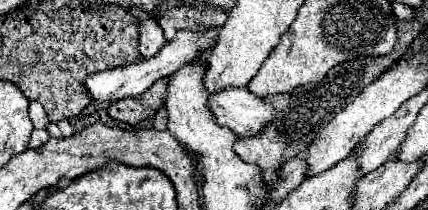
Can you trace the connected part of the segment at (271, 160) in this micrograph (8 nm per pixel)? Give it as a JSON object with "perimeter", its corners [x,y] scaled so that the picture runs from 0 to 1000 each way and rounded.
{"perimeter":[[[619,600],[614,629],[605,629],[600,648],[558,657],[544,705],[549,705],[554,743],[563,743],[563,762],[596,771],[619,819],[647,829],[657,800],[652,762],[657,762],[661,705],[666,705],[666,667],[638,600]]]}

